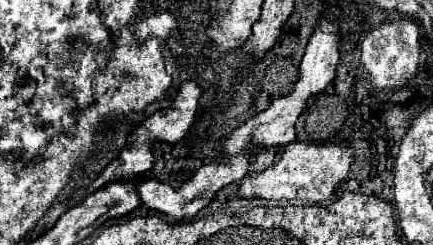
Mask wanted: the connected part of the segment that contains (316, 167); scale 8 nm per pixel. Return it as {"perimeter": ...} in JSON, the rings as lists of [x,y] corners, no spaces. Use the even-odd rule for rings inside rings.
{"perimeter":[[[291,142],[283,158],[263,170],[253,178],[245,178],[239,186],[241,198],[267,198],[273,201],[307,200],[307,202],[325,202],[331,198],[337,184],[347,180],[351,164],[355,162],[355,152],[347,144],[305,144]]]}

